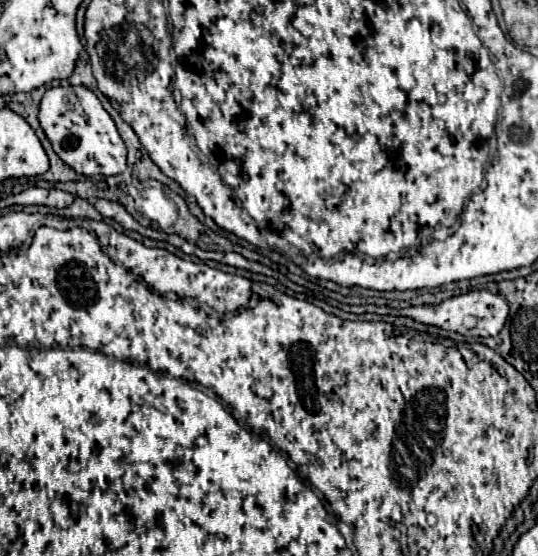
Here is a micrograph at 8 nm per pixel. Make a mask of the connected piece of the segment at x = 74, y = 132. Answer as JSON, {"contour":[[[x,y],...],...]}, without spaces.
{"contour":[[[57,85],[45,91],[39,107],[39,123],[47,135],[47,139],[53,145],[53,151],[63,159],[69,167],[75,169],[75,173],[93,177],[93,175],[119,175],[125,171],[125,161],[127,161],[127,149],[125,143],[117,131],[117,125],[113,123],[111,115],[103,109],[101,101],[97,95],[83,85]]]}

